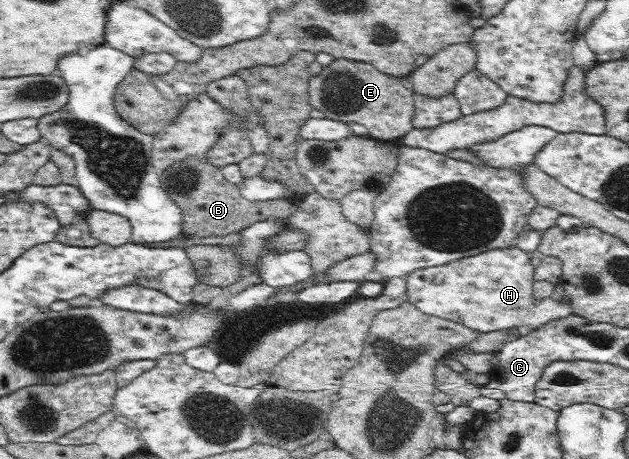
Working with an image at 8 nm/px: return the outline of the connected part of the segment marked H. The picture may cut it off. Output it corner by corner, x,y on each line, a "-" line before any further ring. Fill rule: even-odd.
517,246
489,249
475,256
411,272
405,278
406,302
413,303
431,318
451,320
479,333
518,327
530,331
572,316
574,312
569,302
534,296
535,268
525,249

